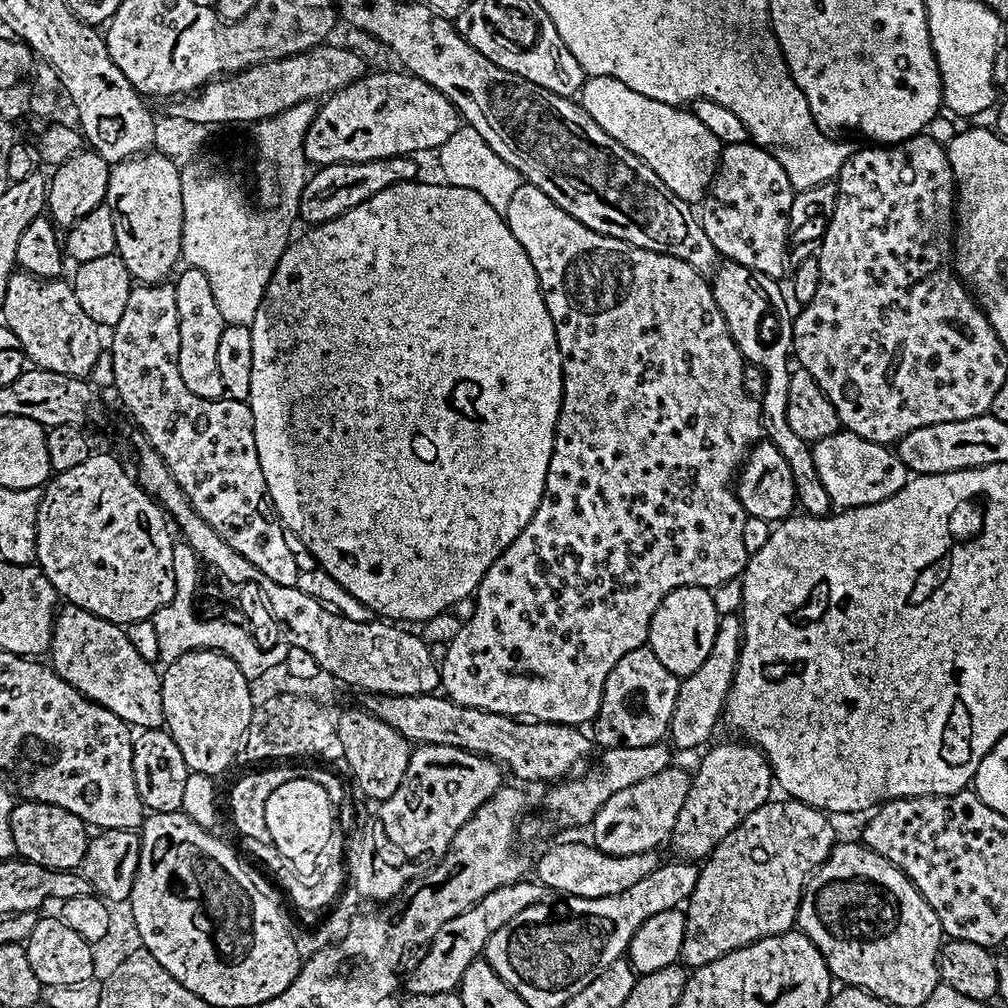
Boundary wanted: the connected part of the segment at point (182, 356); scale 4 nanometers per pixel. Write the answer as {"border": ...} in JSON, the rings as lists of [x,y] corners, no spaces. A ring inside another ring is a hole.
{"border":[[[185,267],[180,277],[175,277],[176,297],[178,298],[178,374],[182,374],[182,382],[186,382],[186,390],[190,394],[198,394],[198,398],[219,400],[225,395],[221,375],[218,372],[217,351],[218,340],[225,327],[222,314],[218,310],[218,302],[214,302],[214,290],[210,290],[210,278],[202,274],[202,270]]]}

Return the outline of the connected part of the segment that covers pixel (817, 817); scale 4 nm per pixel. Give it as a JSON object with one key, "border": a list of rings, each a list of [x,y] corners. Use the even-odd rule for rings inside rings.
{"border":[[[791,798],[769,799],[767,804],[758,806],[758,810],[754,810],[749,814],[733,832],[726,834],[726,838],[722,838],[718,842],[718,846],[712,851],[712,855],[703,861],[700,873],[698,874],[698,882],[694,886],[692,895],[686,901],[686,938],[682,938],[682,950],[680,951],[680,960],[683,961],[689,969],[695,970],[706,966],[710,962],[714,962],[718,958],[722,958],[726,953],[733,952],[739,948],[744,948],[747,944],[752,944],[756,940],[762,938],[770,938],[777,936],[783,932],[793,931],[796,924],[796,915],[800,909],[800,899],[804,893],[804,885],[808,883],[808,877],[823,864],[825,858],[832,853],[834,845],[837,843],[838,837],[832,829],[832,824],[827,815],[819,808],[811,808],[808,804],[803,804],[801,800],[793,800]]]}

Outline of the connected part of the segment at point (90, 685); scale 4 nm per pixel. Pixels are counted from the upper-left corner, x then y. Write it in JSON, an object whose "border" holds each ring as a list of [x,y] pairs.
{"border":[[[68,606],[65,609],[65,612],[63,609],[57,615],[56,624],[52,627],[50,666],[54,671],[70,686],[77,688],[88,700],[118,714],[118,718],[122,718],[125,724],[133,729],[164,728],[161,673],[158,671],[157,665],[146,662],[146,658],[142,654],[138,654],[138,650],[134,650],[127,631],[121,625],[103,620],[101,616],[86,612],[83,608]]]}

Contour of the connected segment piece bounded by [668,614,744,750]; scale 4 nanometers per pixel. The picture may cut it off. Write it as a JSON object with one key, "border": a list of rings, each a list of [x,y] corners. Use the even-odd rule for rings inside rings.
{"border":[[[721,615],[716,627],[714,646],[710,654],[706,654],[706,662],[702,662],[702,666],[698,666],[694,674],[680,680],[678,696],[674,702],[674,714],[670,718],[668,727],[668,736],[673,749],[700,747],[703,749],[713,739],[711,738],[712,731],[715,730],[716,723],[718,725],[721,723],[724,714],[724,700],[728,696],[732,679],[736,673],[743,635],[744,625],[739,615]]]}

